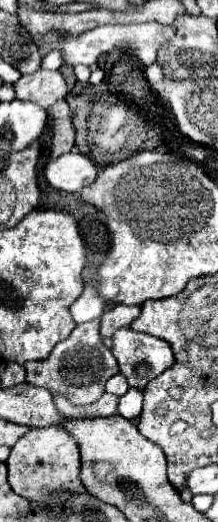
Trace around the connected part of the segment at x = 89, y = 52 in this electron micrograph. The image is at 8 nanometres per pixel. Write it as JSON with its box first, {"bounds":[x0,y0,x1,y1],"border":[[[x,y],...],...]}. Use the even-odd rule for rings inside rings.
{"bounds":[40,22,174,66],"border":[[[146,22],[146,24],[130,24],[130,26],[98,26],[94,30],[82,32],[82,34],[64,34],[64,32],[48,32],[40,40],[42,44],[50,46],[52,50],[58,50],[62,54],[62,60],[66,66],[78,66],[78,64],[94,64],[100,54],[110,52],[114,46],[130,50],[144,66],[150,66],[156,62],[156,52],[160,44],[164,44],[170,36],[174,36],[172,26]]]}

